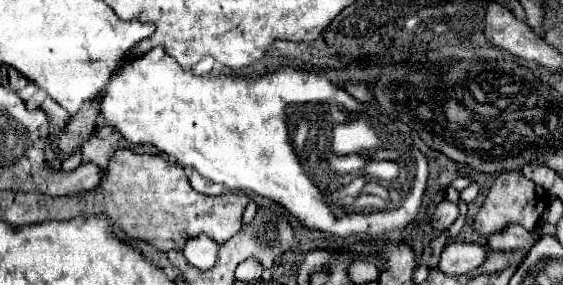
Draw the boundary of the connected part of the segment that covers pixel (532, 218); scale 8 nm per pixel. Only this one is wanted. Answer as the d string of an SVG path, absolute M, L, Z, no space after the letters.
M504 171L498 175L498 179L494 181L484 205L480 207L478 215L474 217L474 231L482 237L490 237L494 233L500 233L502 229L506 229L508 225L522 225L526 229L534 229L546 209L546 191L542 187L538 187L534 181L528 181L522 171Z

